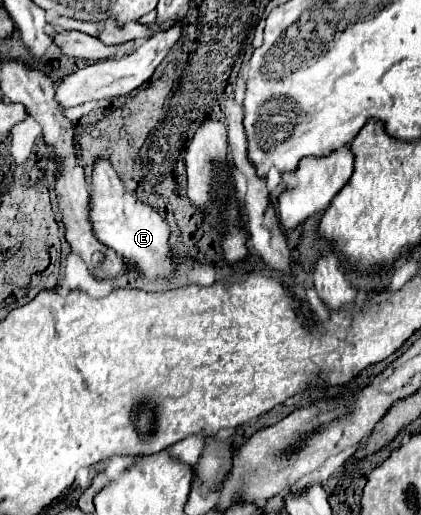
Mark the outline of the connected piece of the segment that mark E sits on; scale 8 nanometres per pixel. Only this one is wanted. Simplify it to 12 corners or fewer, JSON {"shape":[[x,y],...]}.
{"shape":[[97,158],[95,238],[149,280],[173,274],[169,226]]}

